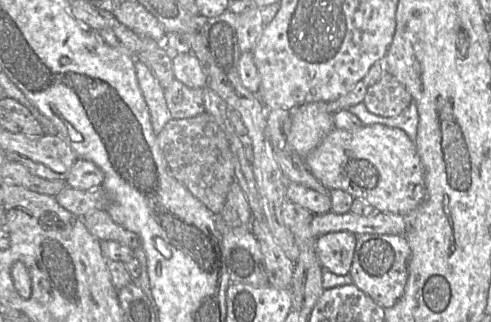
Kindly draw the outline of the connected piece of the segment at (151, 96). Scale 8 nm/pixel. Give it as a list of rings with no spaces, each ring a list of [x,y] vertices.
[[[136,60],[135,71],[139,88],[149,109],[153,131],[158,134],[172,119],[165,100],[164,88],[143,61]]]

